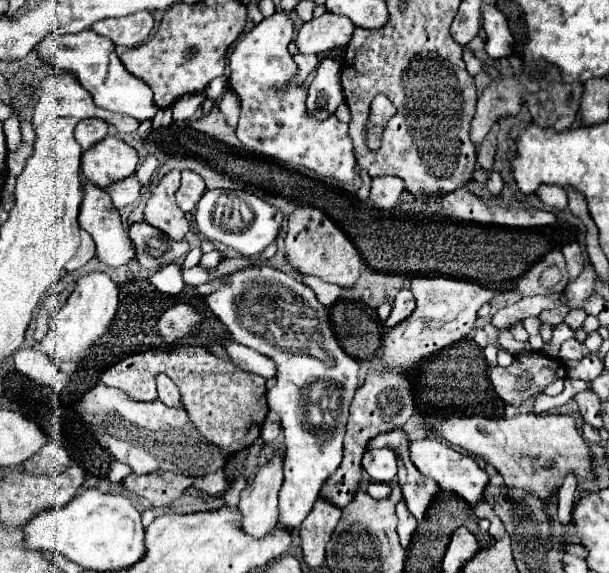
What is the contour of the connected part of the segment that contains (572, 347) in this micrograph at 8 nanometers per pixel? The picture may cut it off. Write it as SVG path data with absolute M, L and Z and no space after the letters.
M567 339L567 341L561 345L559 357L561 357L563 361L581 359L581 357L583 357L583 345L581 345L577 339Z

